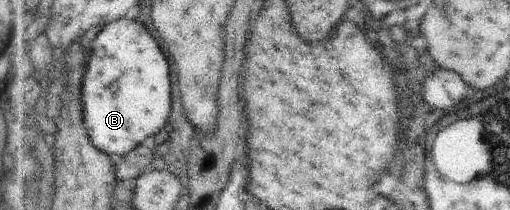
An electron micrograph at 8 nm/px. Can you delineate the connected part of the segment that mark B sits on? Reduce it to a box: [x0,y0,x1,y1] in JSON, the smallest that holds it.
[83,17,175,157]

